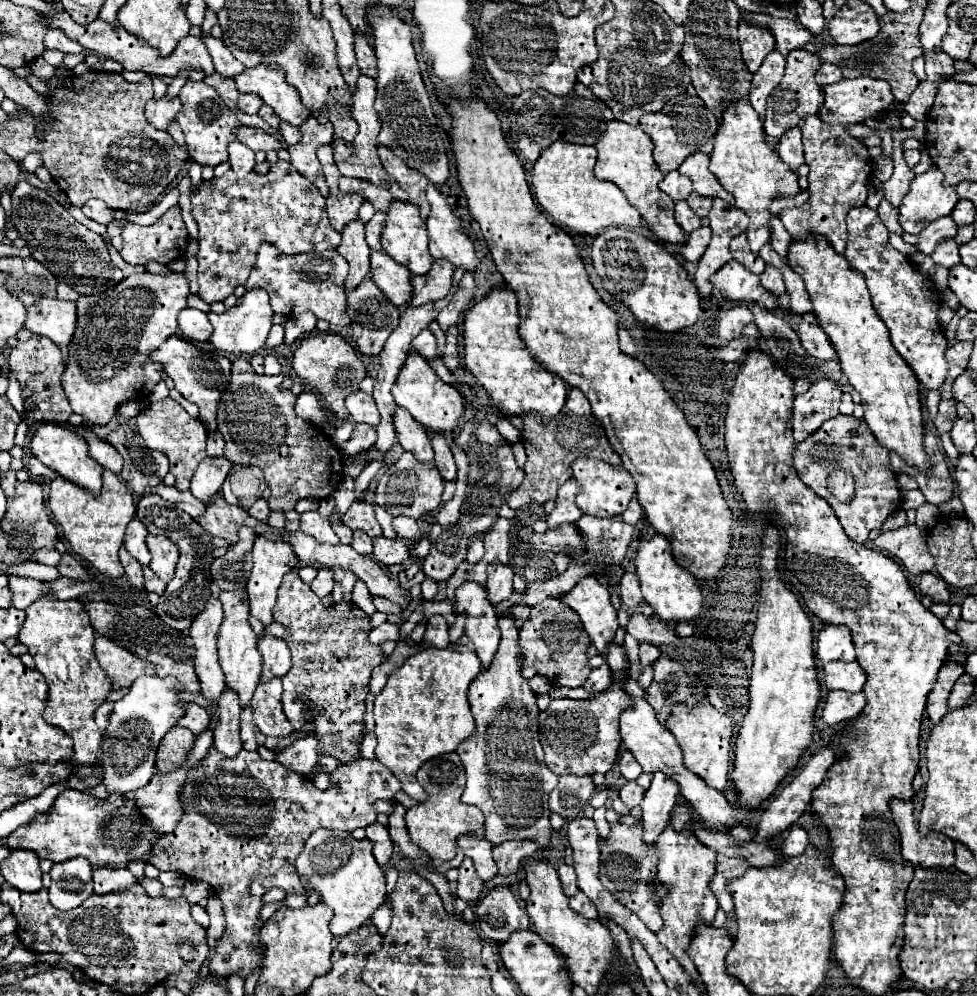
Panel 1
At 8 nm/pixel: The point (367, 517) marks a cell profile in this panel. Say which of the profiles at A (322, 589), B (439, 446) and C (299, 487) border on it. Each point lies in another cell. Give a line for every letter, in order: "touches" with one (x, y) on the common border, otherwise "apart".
A: apart
B: apart
C: apart

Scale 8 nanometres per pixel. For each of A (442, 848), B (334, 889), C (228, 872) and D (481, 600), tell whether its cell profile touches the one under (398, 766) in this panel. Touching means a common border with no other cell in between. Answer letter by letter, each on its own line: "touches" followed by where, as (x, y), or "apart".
A: touches (419, 768)
B: apart
C: touches (390, 770)
D: touches (477, 656)

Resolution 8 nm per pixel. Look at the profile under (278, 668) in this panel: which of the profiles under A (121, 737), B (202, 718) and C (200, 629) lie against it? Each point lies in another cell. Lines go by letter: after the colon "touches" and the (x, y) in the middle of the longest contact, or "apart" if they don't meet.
A: apart
B: apart
C: apart

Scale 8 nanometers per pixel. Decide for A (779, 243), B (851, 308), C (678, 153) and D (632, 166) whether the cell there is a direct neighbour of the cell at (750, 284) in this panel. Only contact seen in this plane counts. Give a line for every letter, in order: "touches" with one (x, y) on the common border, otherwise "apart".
A: apart
B: apart
C: apart
D: apart

